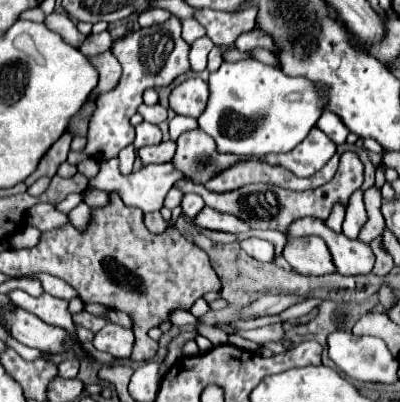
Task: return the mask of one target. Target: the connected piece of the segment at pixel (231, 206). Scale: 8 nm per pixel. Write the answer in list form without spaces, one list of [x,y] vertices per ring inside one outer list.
[[[351,151],[341,155],[339,169],[337,169],[335,177],[329,183],[325,183],[317,189],[307,189],[307,191],[291,191],[291,189],[283,189],[283,187],[277,187],[277,185],[269,185],[269,183],[253,183],[253,185],[243,185],[241,189],[235,189],[235,191],[213,193],[213,191],[207,191],[203,185],[197,185],[189,179],[187,181],[181,179],[181,183],[177,183],[177,187],[183,189],[185,193],[201,195],[205,205],[209,205],[211,209],[221,211],[221,213],[231,213],[231,215],[237,215],[239,219],[247,221],[251,229],[263,229],[263,231],[271,229],[271,231],[279,231],[283,235],[287,235],[289,225],[297,219],[303,219],[303,217],[327,219],[333,205],[341,203],[343,207],[347,207],[349,197],[361,185],[363,185],[363,165],[361,165],[359,157]]]

